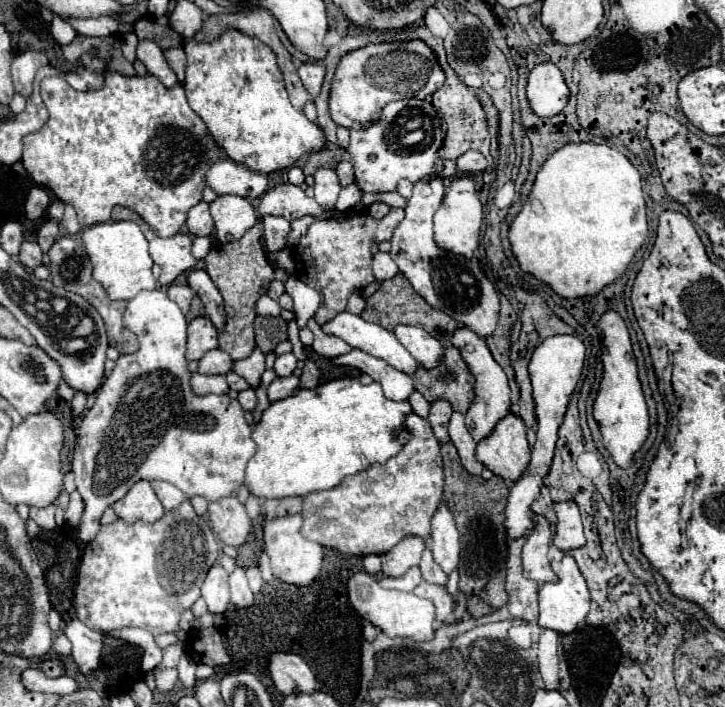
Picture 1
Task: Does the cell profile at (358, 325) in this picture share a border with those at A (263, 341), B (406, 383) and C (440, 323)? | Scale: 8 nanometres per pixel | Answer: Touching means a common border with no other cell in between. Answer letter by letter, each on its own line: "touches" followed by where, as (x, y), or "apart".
A: apart
B: touches (384, 361)
C: touches (376, 323)

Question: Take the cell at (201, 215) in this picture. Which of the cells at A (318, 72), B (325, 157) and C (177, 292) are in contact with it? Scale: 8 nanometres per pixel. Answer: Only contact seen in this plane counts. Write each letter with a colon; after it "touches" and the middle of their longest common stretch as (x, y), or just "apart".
A: apart
B: apart
C: apart

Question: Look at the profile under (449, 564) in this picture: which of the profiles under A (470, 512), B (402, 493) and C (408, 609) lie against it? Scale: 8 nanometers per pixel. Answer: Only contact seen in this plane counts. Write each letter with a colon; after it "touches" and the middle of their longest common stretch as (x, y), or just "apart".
A: touches (457, 530)
B: touches (431, 519)
C: apart

